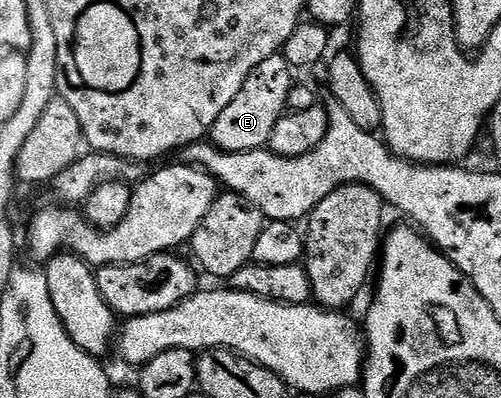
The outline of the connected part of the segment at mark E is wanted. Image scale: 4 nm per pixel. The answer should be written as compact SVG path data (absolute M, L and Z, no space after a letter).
M283 53L270 56L270 60L262 60L250 76L246 76L246 84L238 91L238 96L230 100L230 105L214 120L210 141L219 150L226 152L250 152L267 147L270 132L274 132L274 124L288 110L287 97L294 87L292 81L294 68L284 59Z

